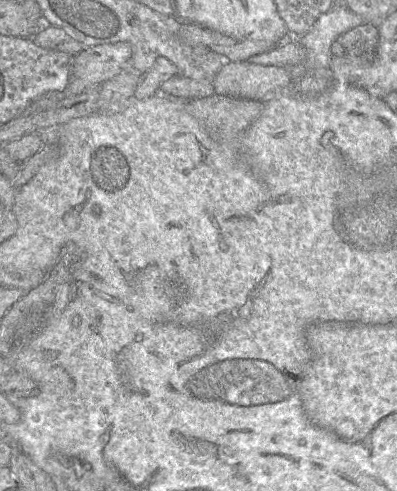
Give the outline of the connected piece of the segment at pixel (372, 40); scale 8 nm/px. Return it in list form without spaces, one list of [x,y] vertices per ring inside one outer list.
[[[361,24],[340,35],[332,44],[333,56],[350,59],[358,65],[371,65],[376,58],[379,30],[373,24]]]

